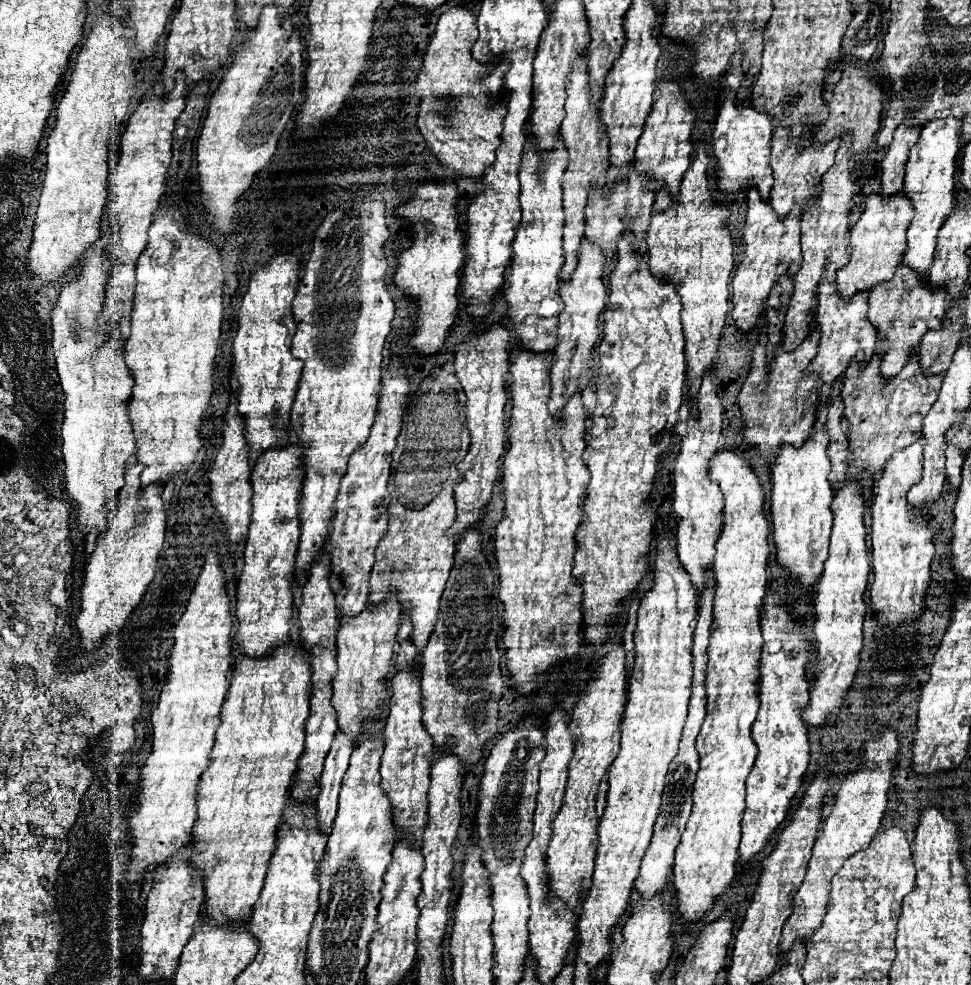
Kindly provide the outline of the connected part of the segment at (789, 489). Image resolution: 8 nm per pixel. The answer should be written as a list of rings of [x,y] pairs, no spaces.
[[[816,420],[810,438],[800,446],[782,444],[774,456],[772,464],[772,524],[774,524],[774,542],[776,556],[782,566],[786,566],[794,578],[798,578],[804,586],[812,586],[820,574],[822,564],[828,556],[828,540],[832,526],[830,504],[834,492],[828,482],[830,474],[830,458],[828,458],[828,434],[826,424]]]

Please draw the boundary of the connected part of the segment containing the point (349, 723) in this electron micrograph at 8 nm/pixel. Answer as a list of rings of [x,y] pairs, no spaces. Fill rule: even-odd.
[[[390,588],[390,592],[386,594],[386,598],[384,598],[384,602],[380,602],[380,604],[366,604],[364,606],[364,610],[360,612],[360,614],[352,614],[352,616],[340,616],[340,628],[338,628],[338,634],[336,634],[336,648],[338,648],[338,672],[336,672],[336,676],[334,676],[334,682],[332,682],[332,686],[334,686],[334,698],[332,698],[332,706],[336,708],[336,712],[338,712],[338,726],[340,728],[346,728],[346,732],[350,732],[350,736],[354,738],[354,742],[356,742],[356,738],[358,738],[358,734],[360,734],[360,724],[362,724],[362,720],[366,720],[366,718],[378,718],[380,714],[382,714],[382,702],[384,702],[384,696],[386,696],[386,680],[388,680],[388,674],[390,674],[390,662],[392,662],[392,654],[394,654],[394,644],[396,644],[396,632],[398,632],[398,624],[400,624],[400,602],[398,602],[398,592],[394,590],[394,588]]]

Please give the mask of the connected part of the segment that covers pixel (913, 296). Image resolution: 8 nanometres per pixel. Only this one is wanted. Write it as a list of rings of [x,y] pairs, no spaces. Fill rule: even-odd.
[[[900,262],[892,280],[872,288],[868,304],[870,304],[868,318],[878,328],[880,336],[890,342],[890,348],[886,350],[882,358],[882,374],[890,378],[902,370],[902,366],[908,360],[910,350],[920,344],[924,332],[928,328],[938,328],[938,322],[942,320],[946,312],[948,292],[946,288],[932,288],[928,280],[920,278],[910,266]]]

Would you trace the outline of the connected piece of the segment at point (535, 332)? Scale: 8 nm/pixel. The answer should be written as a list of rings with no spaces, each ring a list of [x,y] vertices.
[[[532,122],[524,126],[526,146],[522,152],[520,166],[520,206],[522,220],[516,226],[516,236],[512,240],[514,260],[510,264],[508,286],[504,298],[510,304],[508,318],[512,320],[520,344],[534,352],[546,352],[556,346],[556,324],[558,312],[564,309],[564,303],[556,294],[560,268],[564,264],[562,252],[562,226],[564,226],[564,208],[562,208],[562,176],[568,168],[568,148],[564,138],[558,138],[556,148],[540,150],[538,140],[534,140]]]

